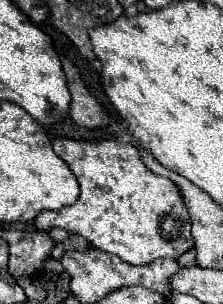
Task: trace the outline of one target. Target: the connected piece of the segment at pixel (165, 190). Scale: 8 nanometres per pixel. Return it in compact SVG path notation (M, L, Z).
M55 139L55 153L69 165L71 173L79 181L79 199L71 207L63 207L59 211L41 211L35 219L37 229L53 229L63 227L71 233L85 237L95 249L113 253L131 265L147 265L159 257L177 259L185 251L193 247L191 235L191 219L181 201L179 189L161 175L151 173L141 161L139 151L131 143L121 141L73 141L73 139Z

